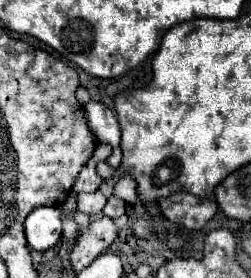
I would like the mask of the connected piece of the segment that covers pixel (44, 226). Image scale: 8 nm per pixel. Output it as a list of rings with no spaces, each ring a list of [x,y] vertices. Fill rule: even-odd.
[[[37,207],[25,219],[25,233],[29,247],[47,251],[59,243],[63,229],[63,213],[59,207]]]

